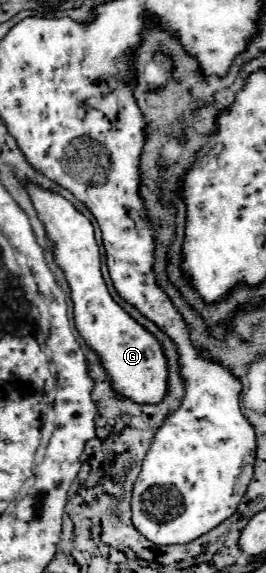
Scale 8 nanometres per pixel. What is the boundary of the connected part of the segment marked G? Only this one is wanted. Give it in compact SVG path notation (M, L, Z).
M24 181L24 189L28 191L38 219L46 229L46 237L54 247L54 261L64 271L70 285L76 329L100 357L100 363L112 381L112 389L140 405L160 403L168 395L168 361L164 349L158 339L132 319L108 293L100 271L100 249L94 239L92 223L62 195L42 189L32 181Z

